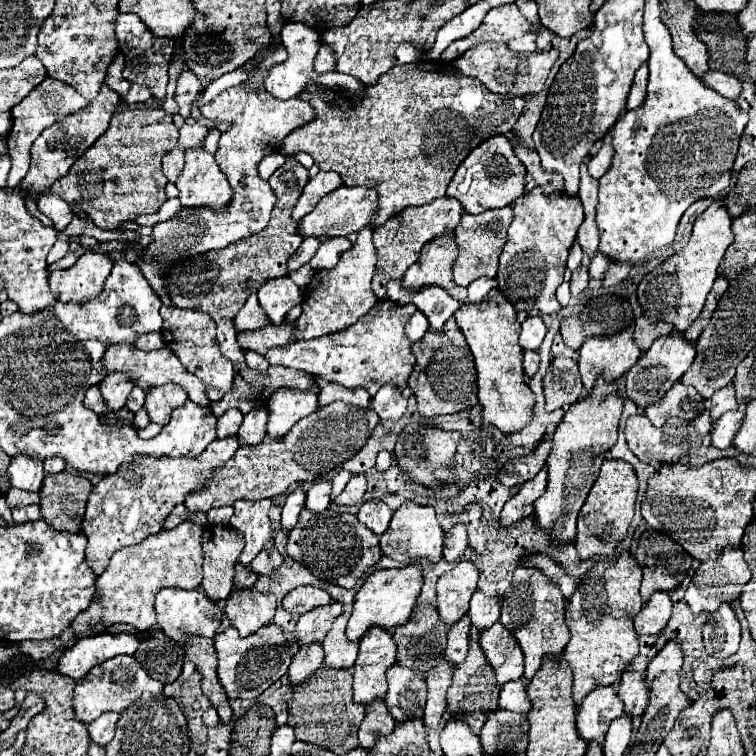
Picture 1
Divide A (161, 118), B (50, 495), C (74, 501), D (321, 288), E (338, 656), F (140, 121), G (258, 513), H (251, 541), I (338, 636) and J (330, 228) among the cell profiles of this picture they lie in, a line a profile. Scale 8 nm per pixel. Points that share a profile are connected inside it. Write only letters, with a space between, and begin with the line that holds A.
A F
B C
D
E I
G H
J

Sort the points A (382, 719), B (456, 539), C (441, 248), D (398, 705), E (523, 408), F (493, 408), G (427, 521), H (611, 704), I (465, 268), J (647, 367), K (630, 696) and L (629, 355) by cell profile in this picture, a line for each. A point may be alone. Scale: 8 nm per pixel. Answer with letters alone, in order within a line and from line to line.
A
B
C
D
E F
G
H
I
J
K
L

